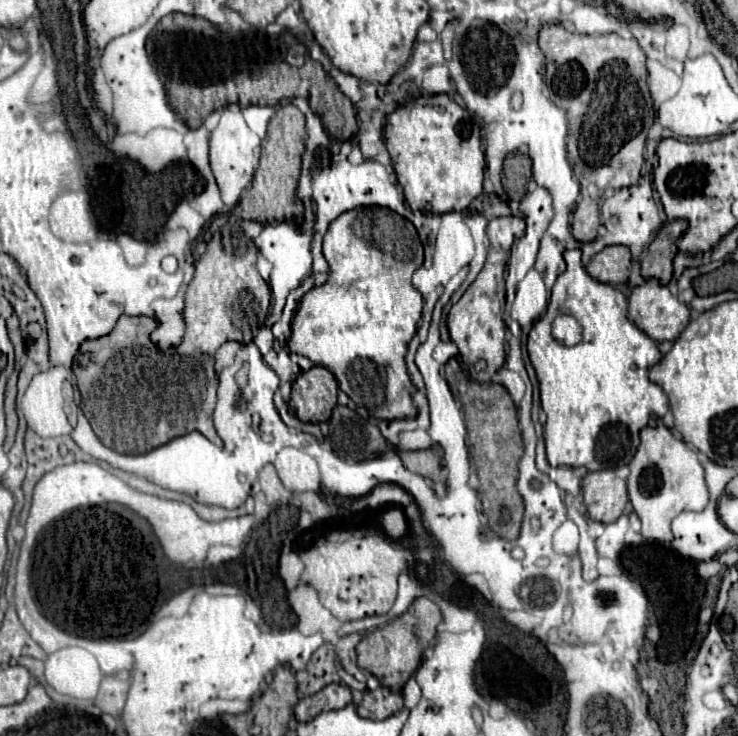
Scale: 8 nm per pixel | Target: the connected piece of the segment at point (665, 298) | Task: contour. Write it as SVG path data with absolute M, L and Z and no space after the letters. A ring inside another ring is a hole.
M646 280L642 286L634 288L630 298L628 298L628 318L642 330L646 332L652 340L656 342L674 342L680 332L688 326L690 322L690 310L684 302L674 296L668 286L662 286L658 280Z

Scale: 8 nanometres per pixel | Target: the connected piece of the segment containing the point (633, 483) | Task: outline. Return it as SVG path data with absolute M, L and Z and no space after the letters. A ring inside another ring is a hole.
M658 422L656 428L644 428L640 432L640 438L642 442L636 450L636 456L630 462L628 496L634 506L634 512L642 522L642 536L660 544L670 544L672 518L682 510L700 512L708 504L704 470L696 452L692 452L686 442L676 440L662 422Z

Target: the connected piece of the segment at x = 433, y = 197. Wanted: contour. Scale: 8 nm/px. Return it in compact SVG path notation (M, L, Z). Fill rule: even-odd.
M446 94L430 100L418 98L396 108L386 116L384 136L398 184L404 188L404 198L412 210L422 214L462 212L480 196L484 180L480 130L474 116Z

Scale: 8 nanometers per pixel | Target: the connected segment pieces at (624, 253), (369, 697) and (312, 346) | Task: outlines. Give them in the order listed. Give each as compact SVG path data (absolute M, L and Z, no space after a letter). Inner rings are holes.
M608 246L590 260L586 270L592 278L606 284L626 282L630 270L630 252L624 246Z
M380 686L376 690L366 690L362 702L358 704L358 714L370 720L384 720L394 712L402 710L402 696L392 694L388 688Z
M348 210L330 224L324 236L324 256L332 270L328 272L328 280L322 286L316 286L304 294L300 308L292 320L292 336L288 340L288 348L294 354L306 356L316 366L328 368L336 376L340 390L346 392L356 406L366 408L370 416L378 420L416 418L418 412L412 402L414 384L408 376L408 370L404 370L404 352L416 332L416 322L422 316L422 294L410 284L410 278L414 270L422 266L424 252L412 224L410 234L406 234L404 240L404 260L396 260L388 252L368 248L352 230L358 214L360 210Z

